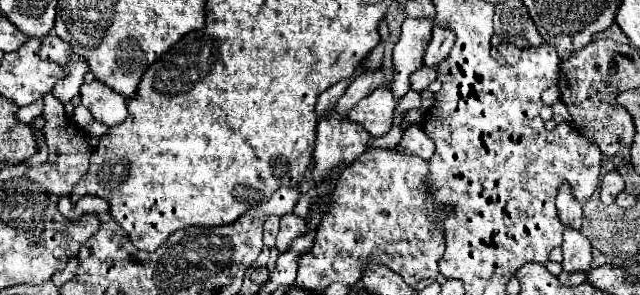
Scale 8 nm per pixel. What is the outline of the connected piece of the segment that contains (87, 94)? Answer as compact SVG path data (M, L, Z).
M98 80L90 84L82 84L80 98L82 104L92 112L94 120L106 126L118 126L120 122L124 122L128 114L126 98Z

